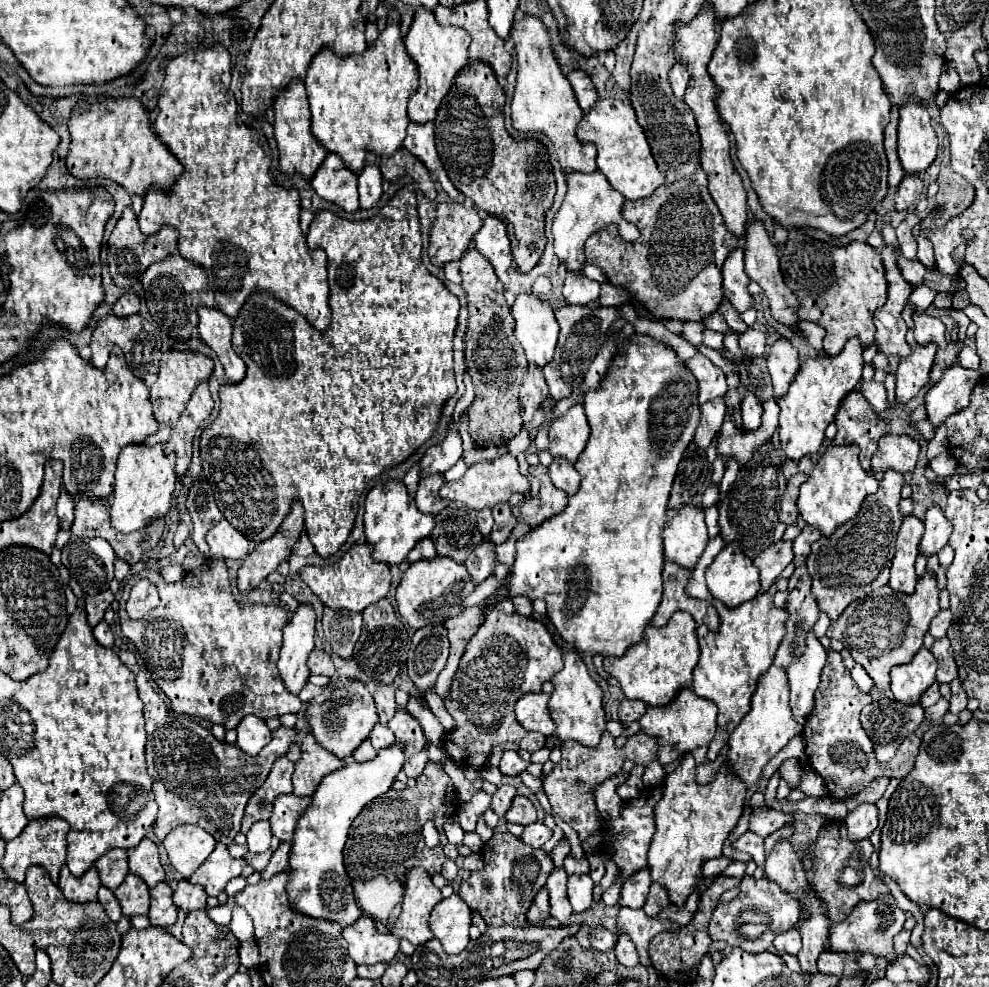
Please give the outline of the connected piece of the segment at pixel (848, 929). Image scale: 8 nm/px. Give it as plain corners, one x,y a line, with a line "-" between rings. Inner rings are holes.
891,894
879,896
879,900
861,902
851,911
845,922
831,928
831,950
833,952
867,952
873,954
887,964
893,964
899,954
893,950
893,938
903,930
905,912
897,908
897,902

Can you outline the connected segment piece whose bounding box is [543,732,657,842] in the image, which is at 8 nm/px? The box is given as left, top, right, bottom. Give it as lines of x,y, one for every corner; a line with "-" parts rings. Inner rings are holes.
605,732
601,738
601,744
597,748
587,748
587,746
581,746
581,744
569,740
561,746
561,752
563,752
563,760
559,764
555,764
553,770
547,774
547,778
543,780
543,788
551,802
553,812
559,814
579,834
581,842
585,842
591,834
597,832
597,828
601,824
601,816
597,812
595,798
593,798
593,788
599,786
601,782
605,782
607,778
615,776
623,768
625,760
647,766
651,760
657,758
657,740
639,732
631,738
627,738
627,744
623,748
617,748
613,744
613,736
609,732

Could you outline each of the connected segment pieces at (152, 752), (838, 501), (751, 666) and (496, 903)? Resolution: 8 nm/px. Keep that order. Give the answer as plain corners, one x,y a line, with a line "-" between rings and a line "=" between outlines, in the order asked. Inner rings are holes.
121,650
119,658
131,672
135,672
139,698
145,704
147,766
149,776
153,778
155,802
159,806
159,814
153,824
155,836
163,840
177,826
197,824
217,842
229,846
241,828
241,818
249,796
267,780
273,762
287,754
289,746
295,742
297,730
281,726
273,732
279,736
275,736
263,752
257,756
245,756
245,752
241,752
237,746
217,742
217,738
195,720
185,716
169,716
165,700
149,686
145,674
139,670
135,654
131,650
=
831,444
815,464
815,470
809,474
807,482
801,486
801,494
797,500
801,518
817,528
821,536
831,536
839,526
847,520
853,520
861,510
865,496
877,492
877,480
865,472
859,464
859,448
857,446
835,446
=
771,586
769,592
759,594
755,600
749,600
735,610
727,610
725,606
717,604
721,616
721,628
717,634
705,626
697,628
701,656
693,670
693,692
701,698
709,698
719,708
717,734
707,750
707,758
711,762
717,758
719,750
727,746
735,726
747,716
757,680
773,664
777,646
785,636
785,620
789,614
785,608
777,608
773,604
775,590
777,588
=
495,832
491,840
483,844
481,858
485,862
485,868
479,872
471,872
469,880
461,882
459,896
465,900
465,904
479,912
485,924
489,926
529,926
527,924
527,908
529,902
533,902
533,896
545,886
547,876
555,870
553,860
543,852
529,848
521,842
521,838
511,836
509,832
-
483,882
497,882
491,890
485,888

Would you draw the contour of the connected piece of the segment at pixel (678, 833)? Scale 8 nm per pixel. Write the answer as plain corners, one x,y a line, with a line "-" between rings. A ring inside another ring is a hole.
689,754
677,766
675,772
667,774
663,798
655,806
657,830
647,852
647,862
651,880
667,890
669,902
673,906
681,908
687,902
687,898
697,890
697,884
703,880
703,862
719,858
723,854
723,842
737,826
743,814
745,794
747,786
733,772
727,772
727,764
723,764
723,768
711,784
697,784
695,760

